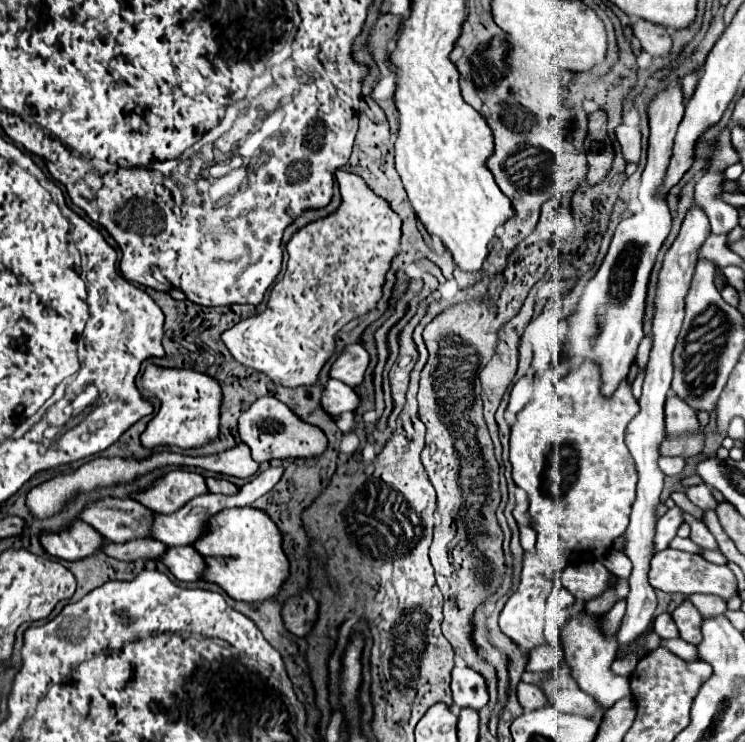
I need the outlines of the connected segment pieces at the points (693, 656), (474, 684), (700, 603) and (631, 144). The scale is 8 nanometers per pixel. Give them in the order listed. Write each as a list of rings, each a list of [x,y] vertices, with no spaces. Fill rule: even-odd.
[[[675,638],[675,640],[661,640],[661,646],[665,646],[667,650],[671,650],[673,654],[677,654],[679,658],[683,660],[699,660],[697,656],[697,646],[681,640],[681,638]]]
[[[455,666],[453,668],[451,690],[453,690],[453,702],[461,708],[471,706],[471,708],[479,710],[489,702],[485,678],[469,666]]]
[[[692,594],[688,597],[692,604],[699,610],[704,618],[723,614],[727,604],[720,597],[707,594]]]
[[[621,124],[615,130],[615,134],[617,134],[617,140],[621,144],[621,150],[623,150],[625,160],[627,162],[637,162],[639,160],[639,154],[641,154],[641,132],[639,132],[639,128]]]

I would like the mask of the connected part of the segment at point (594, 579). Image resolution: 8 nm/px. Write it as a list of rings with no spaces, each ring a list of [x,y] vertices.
[[[581,562],[575,566],[567,566],[557,580],[561,586],[565,586],[575,598],[591,600],[603,590],[607,590],[609,582],[609,570],[599,562]]]

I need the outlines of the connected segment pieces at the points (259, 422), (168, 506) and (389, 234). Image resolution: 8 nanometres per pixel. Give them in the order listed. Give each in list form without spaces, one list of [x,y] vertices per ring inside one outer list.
[[[263,396],[251,404],[251,408],[239,418],[241,440],[251,448],[251,454],[257,462],[267,462],[273,458],[313,458],[327,450],[327,436],[309,422],[299,420],[293,410],[273,396]]]
[[[173,470],[157,484],[153,484],[147,492],[137,494],[135,500],[157,514],[173,514],[175,510],[183,508],[191,498],[201,494],[209,494],[205,478],[201,474]]]
[[[339,170],[339,190],[341,190],[341,204],[339,208],[329,214],[329,220],[327,218],[319,218],[319,220],[313,220],[309,222],[307,226],[299,228],[291,240],[287,242],[287,252],[289,252],[289,262],[287,262],[287,270],[283,274],[283,278],[271,288],[271,294],[269,294],[269,302],[267,302],[267,308],[259,314],[253,314],[253,316],[247,316],[243,320],[239,320],[235,326],[231,326],[229,330],[225,330],[221,334],[221,340],[223,344],[227,346],[227,350],[231,352],[231,356],[241,362],[243,366],[247,368],[253,368],[257,372],[263,372],[267,374],[275,384],[279,386],[287,386],[287,388],[297,388],[297,386],[313,386],[319,382],[319,372],[321,368],[325,366],[325,362],[333,356],[335,352],[335,337],[337,332],[339,332],[345,324],[350,322],[352,319],[357,318],[357,316],[365,316],[367,312],[371,312],[377,302],[381,300],[383,296],[383,284],[385,284],[385,274],[389,272],[391,268],[391,262],[393,258],[399,254],[401,250],[401,224],[403,220],[399,218],[399,214],[395,214],[395,210],[391,210],[389,202],[385,202],[385,198],[381,198],[379,194],[373,194],[373,190],[367,186],[367,182],[363,182],[363,178],[359,178],[357,174],[351,174],[351,172],[343,172]]]

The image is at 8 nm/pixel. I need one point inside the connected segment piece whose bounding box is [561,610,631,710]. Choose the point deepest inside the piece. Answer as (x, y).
(589, 653)

